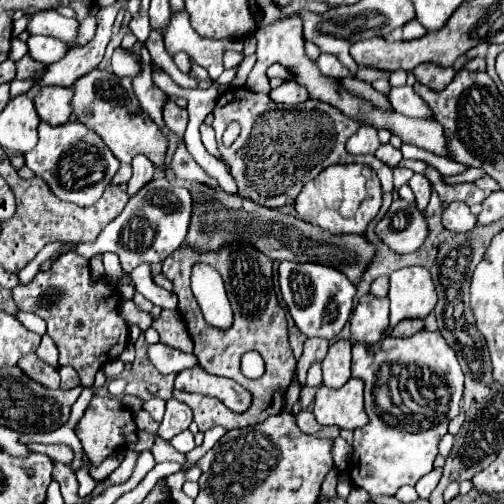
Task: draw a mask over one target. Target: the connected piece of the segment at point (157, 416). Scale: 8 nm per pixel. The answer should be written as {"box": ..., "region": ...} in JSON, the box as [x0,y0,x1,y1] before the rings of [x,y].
{"box":[144,397,166,423],"region":[[[152,397],[150,401],[144,403],[144,411],[148,411],[148,413],[152,415],[152,419],[158,421],[158,423],[160,423],[162,417],[164,417],[164,409],[166,409],[166,401],[160,399],[160,397]]]}

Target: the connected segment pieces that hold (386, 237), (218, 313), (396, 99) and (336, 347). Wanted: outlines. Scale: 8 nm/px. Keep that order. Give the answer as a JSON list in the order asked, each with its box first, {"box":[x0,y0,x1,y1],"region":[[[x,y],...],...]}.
[{"box":[376,197,428,253],"region":[[[398,197],[376,225],[376,233],[396,253],[414,253],[428,237],[428,221],[416,201],[408,203]]]},{"box":[192,263,232,327],"region":[[[198,263],[192,271],[192,291],[196,301],[202,307],[204,319],[214,327],[230,327],[232,325],[232,307],[224,289],[224,281],[218,271],[212,267]]]},{"box":[388,85,432,119],"region":[[[404,85],[404,87],[392,87],[388,95],[390,105],[394,111],[406,115],[406,117],[418,117],[418,119],[432,119],[432,111],[428,103],[424,103],[420,97],[416,97],[414,89]]]},{"box":[322,341,350,389],"region":[[[336,341],[330,345],[328,355],[322,361],[322,377],[324,385],[330,389],[342,387],[350,379],[350,341]]]}]

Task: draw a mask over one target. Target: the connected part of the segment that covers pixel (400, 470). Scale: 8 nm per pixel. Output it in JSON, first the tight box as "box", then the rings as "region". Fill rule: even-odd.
{"box":[348,329,464,495],"region":[[[422,329],[408,339],[388,337],[378,345],[352,347],[352,377],[364,381],[364,405],[370,423],[354,431],[354,453],[348,463],[350,479],[356,487],[368,491],[368,495],[394,495],[402,485],[414,485],[422,475],[432,469],[438,455],[438,443],[448,433],[448,423],[460,413],[460,399],[464,387],[464,375],[456,361],[454,349],[440,333]]]}

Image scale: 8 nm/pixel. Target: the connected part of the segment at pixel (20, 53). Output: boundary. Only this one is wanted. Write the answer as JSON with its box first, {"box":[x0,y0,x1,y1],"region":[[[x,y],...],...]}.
{"box":[8,36,28,61],"region":[[[13,36],[11,40],[11,47],[8,54],[8,58],[13,61],[18,61],[28,52],[28,46],[26,42],[21,41],[17,36]]]}

